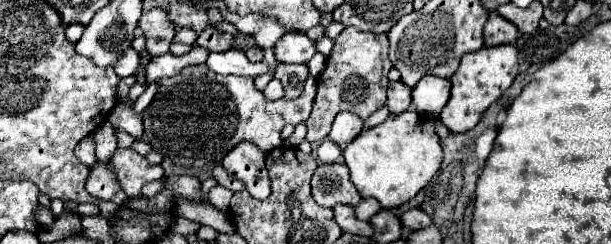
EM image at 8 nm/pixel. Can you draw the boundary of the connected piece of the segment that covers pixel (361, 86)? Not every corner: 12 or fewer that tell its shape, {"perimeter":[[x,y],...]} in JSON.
{"perimeter":[[345,28],[317,78],[307,140],[387,100],[389,38]]}

